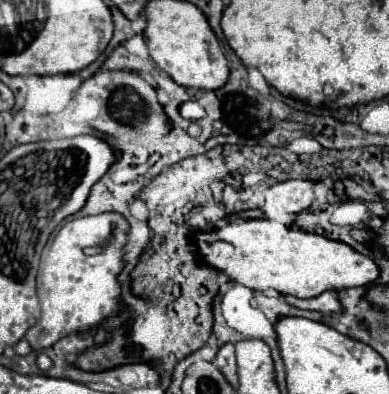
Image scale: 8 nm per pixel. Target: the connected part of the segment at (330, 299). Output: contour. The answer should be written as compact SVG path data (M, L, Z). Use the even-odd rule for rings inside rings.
M326 290L324 294L318 294L314 298L296 298L296 296L284 296L284 300L290 306L302 308L302 310L318 310L322 314L332 314L332 312L340 312L340 302L336 298L336 292Z

